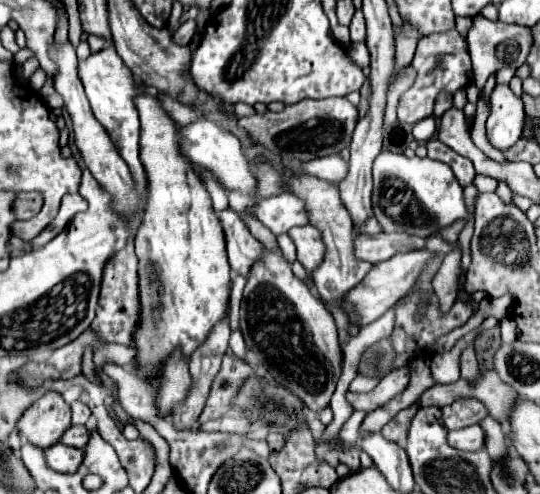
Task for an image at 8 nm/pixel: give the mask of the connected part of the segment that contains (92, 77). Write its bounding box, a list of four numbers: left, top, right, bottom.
[77,46,147,194]

